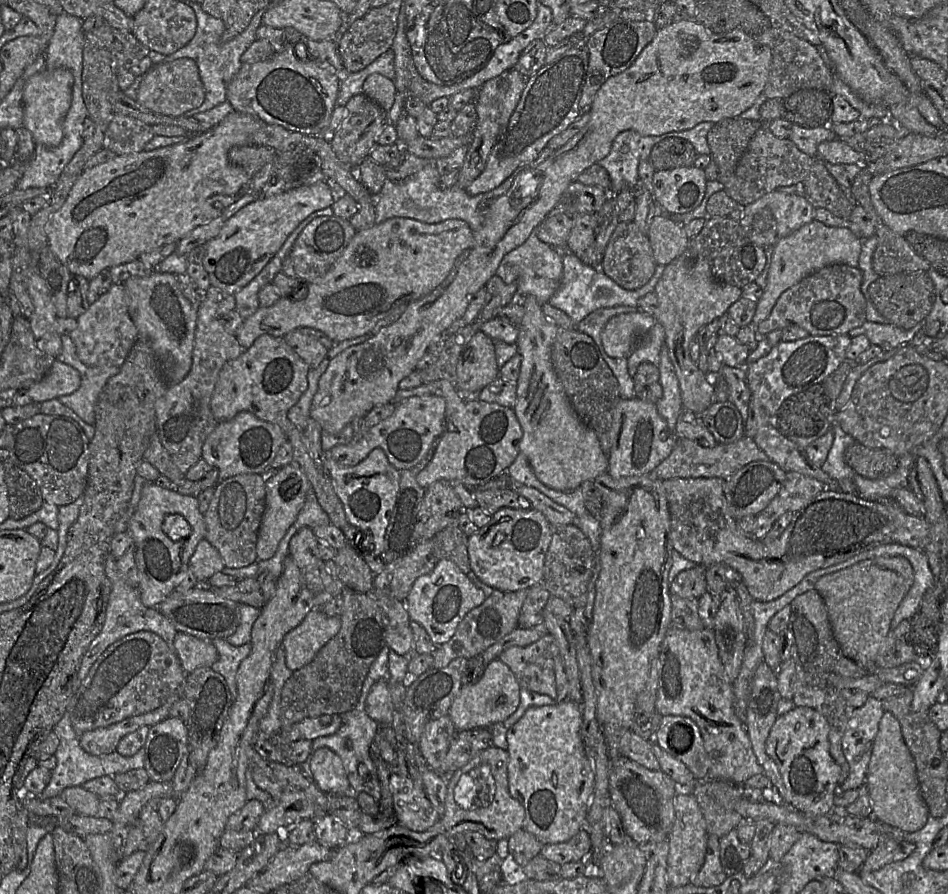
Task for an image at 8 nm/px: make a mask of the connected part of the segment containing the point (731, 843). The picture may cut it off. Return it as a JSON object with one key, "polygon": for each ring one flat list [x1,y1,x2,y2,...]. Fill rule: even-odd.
{"polygon":[[737,829,719,839,720,861,727,876,742,872,744,865,751,856,750,844,740,842]]}

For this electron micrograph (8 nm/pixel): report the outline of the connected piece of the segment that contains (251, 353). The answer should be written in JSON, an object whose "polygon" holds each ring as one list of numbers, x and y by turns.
{"polygon":[[264,334,253,345,245,349,235,359,229,360,222,367,211,398,211,411,219,421,232,419,241,411,249,411,259,419,278,425,293,446,293,461,307,476,310,487,331,523,342,529,348,523,342,502,334,488,330,475,320,472,308,447,305,430,299,430,289,419,288,411,300,399,308,387,309,365,302,360,286,343,284,337]]}

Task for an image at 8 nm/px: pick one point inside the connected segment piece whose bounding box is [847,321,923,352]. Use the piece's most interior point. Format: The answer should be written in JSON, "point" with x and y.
{"point":[888,337]}

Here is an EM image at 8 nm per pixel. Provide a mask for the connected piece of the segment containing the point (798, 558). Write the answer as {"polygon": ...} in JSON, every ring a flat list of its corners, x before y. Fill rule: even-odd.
{"polygon":[[686,478,662,481,665,489,670,520,671,543,675,551,697,565,724,564,734,571,756,601,775,600,797,585,807,574,841,563,873,547,894,543,895,519,889,507,880,502,863,499,856,494,837,489,826,489,794,512,789,525,775,540,764,543,762,539,742,534,727,510,724,497,724,480,721,478]]}

